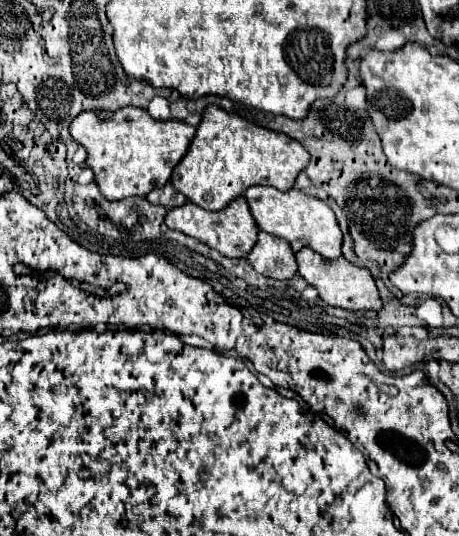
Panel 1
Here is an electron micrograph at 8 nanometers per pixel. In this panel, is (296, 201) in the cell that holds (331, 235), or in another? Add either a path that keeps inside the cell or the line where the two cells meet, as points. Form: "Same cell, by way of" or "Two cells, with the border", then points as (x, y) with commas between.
Same cell, by way of (309, 221)

